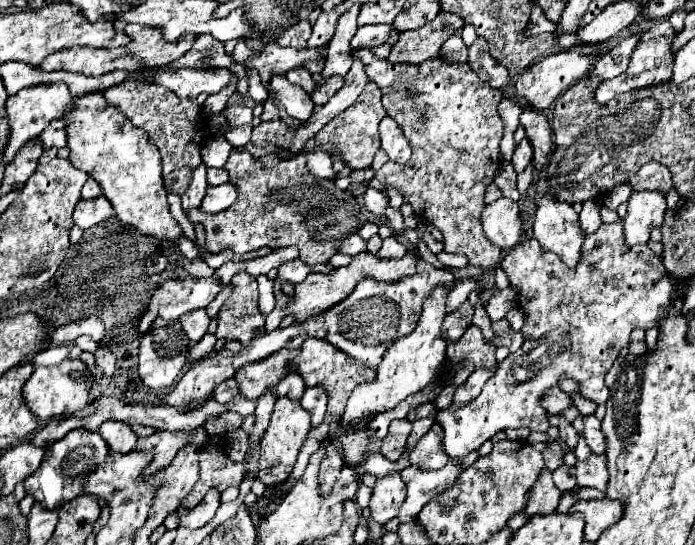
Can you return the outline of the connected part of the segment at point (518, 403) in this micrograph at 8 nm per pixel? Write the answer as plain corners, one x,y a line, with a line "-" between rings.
601,224
601,228
587,236
583,242
583,254
573,268
565,266
557,254
541,250
535,238
519,242
501,262
509,282
519,290
519,308
525,312
523,336
525,344
521,350
509,354
499,366
497,374
485,384
483,392
465,408
439,410
435,420
443,424
445,438
443,450
449,458
465,458
469,452
481,448
481,444
493,438
505,428
529,428
547,432
547,412
539,404
539,396
559,382
559,376
565,374
581,386
581,396
593,400
595,404
605,404
609,394
603,382
607,370
613,366
621,348
629,344
629,336
635,328
653,328
671,308
671,294
675,294
677,282
669,278
663,270
663,262
653,254
647,244
629,246
625,242
621,224

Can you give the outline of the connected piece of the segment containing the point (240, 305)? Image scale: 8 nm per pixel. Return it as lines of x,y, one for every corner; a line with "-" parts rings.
237,272
231,286
233,292
219,310
217,338
239,340
247,346
255,332
265,326
265,316
259,310
257,278
247,272

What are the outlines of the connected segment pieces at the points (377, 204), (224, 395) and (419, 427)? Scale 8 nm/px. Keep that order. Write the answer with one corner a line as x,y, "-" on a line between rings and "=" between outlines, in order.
367,188
367,192
365,192
365,206
367,206
369,212
383,216
383,214
385,214
385,208
389,206
389,198
387,198
387,194
381,192
381,190
=
231,378
227,382
221,382
217,388
215,388
215,400
217,402
229,402
231,398
235,398
239,394
239,384
=
423,418
423,420
415,420
415,422
413,422
413,434
411,434
411,438
409,438
407,452
411,452
411,450
415,448
415,444
419,442
419,438
429,432
429,428
433,426
433,422
435,422
433,418

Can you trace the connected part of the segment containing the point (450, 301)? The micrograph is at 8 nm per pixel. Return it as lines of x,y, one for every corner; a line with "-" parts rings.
479,278
461,280
461,282
459,282
451,292
449,292
449,296
447,296
447,314
449,314
449,312
459,310
459,306
467,300
469,292
471,292
471,290
475,290
479,284
481,284
481,280
479,280

